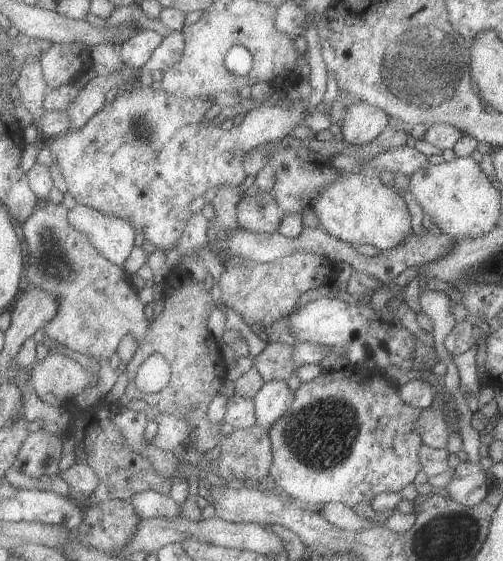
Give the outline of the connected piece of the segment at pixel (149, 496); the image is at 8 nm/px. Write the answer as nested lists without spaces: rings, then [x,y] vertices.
[[[155,490],[136,493],[130,502],[141,519],[182,518],[180,503]]]

